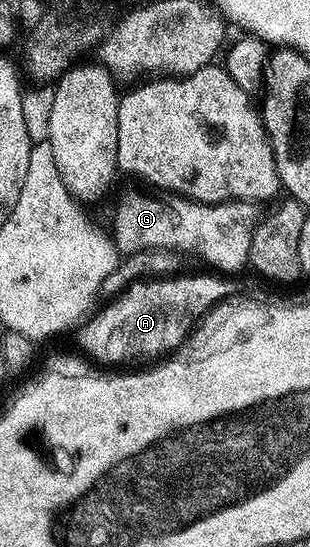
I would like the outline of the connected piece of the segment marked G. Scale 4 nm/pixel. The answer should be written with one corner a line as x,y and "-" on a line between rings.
131,190
115,210
113,241
120,255
136,254
138,250
170,250
183,254
196,254
204,258
216,271
239,270
248,265
251,257
251,233
257,218
251,215
246,201
193,202
189,198
170,192
138,194

